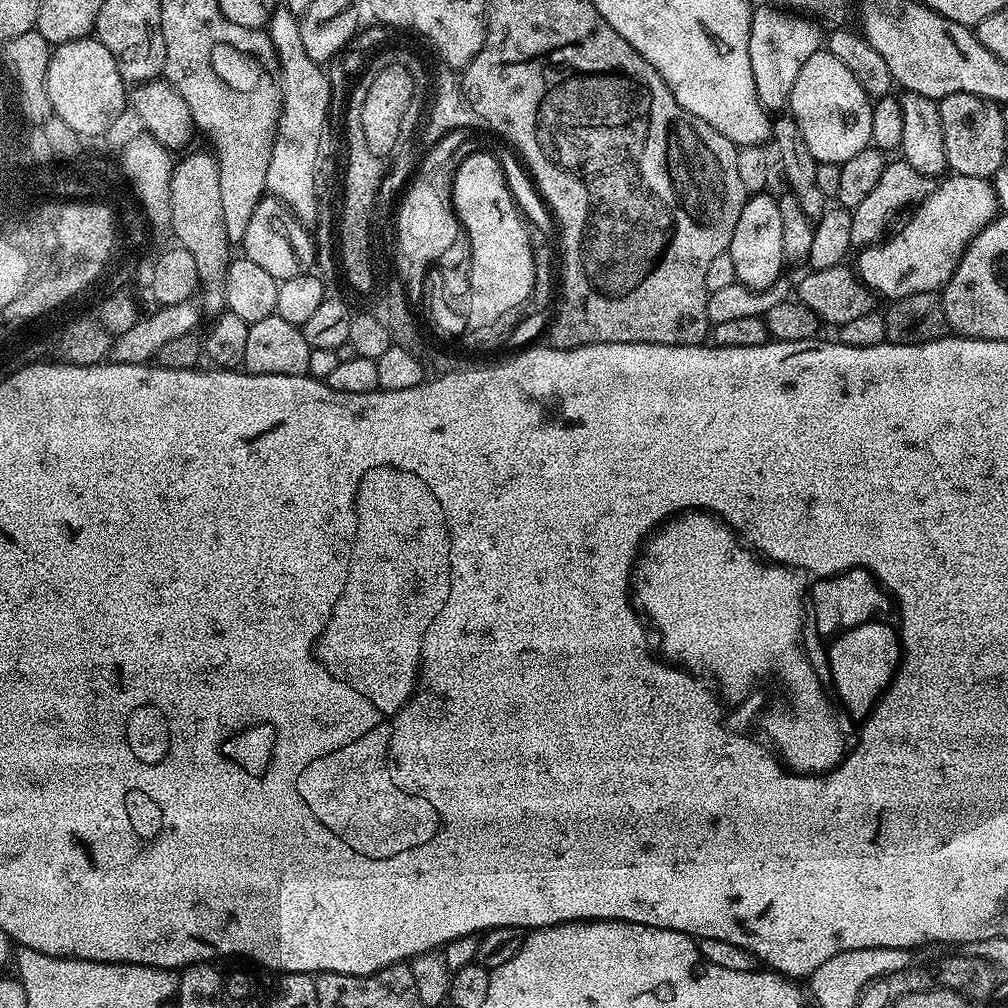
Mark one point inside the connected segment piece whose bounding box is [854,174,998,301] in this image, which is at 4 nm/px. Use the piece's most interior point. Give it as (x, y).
(922, 257)

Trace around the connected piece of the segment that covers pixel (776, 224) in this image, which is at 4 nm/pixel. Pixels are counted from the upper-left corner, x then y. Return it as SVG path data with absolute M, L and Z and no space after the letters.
M752 194L738 214L734 238L730 238L728 253L734 262L736 279L753 292L765 292L781 279L780 271L786 267L782 254L782 214L777 197L769 194Z

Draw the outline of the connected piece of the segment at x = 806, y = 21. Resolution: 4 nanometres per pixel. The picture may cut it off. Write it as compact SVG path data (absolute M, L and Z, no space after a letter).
M760 6L753 9L750 28L750 68L755 89L765 109L776 114L783 111L793 92L795 79L810 56L821 51L824 32L821 25L809 17L779 6Z

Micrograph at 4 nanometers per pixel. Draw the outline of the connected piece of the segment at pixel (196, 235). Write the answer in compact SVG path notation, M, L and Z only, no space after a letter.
M215 155L190 156L172 171L172 223L170 230L176 234L179 247L194 254L198 278L202 287L198 300L205 313L220 314L226 308L226 278L228 265L234 259L233 245L228 239L226 222L222 218L222 194L218 190L218 166Z

